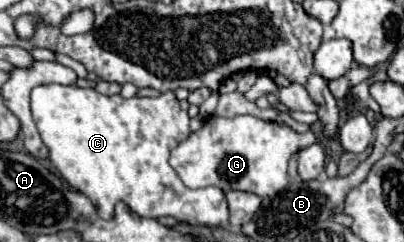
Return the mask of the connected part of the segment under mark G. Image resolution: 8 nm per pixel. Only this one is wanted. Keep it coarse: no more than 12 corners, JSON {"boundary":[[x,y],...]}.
{"boundary":[[213,115],[171,151],[191,189],[271,197],[315,135]]}

